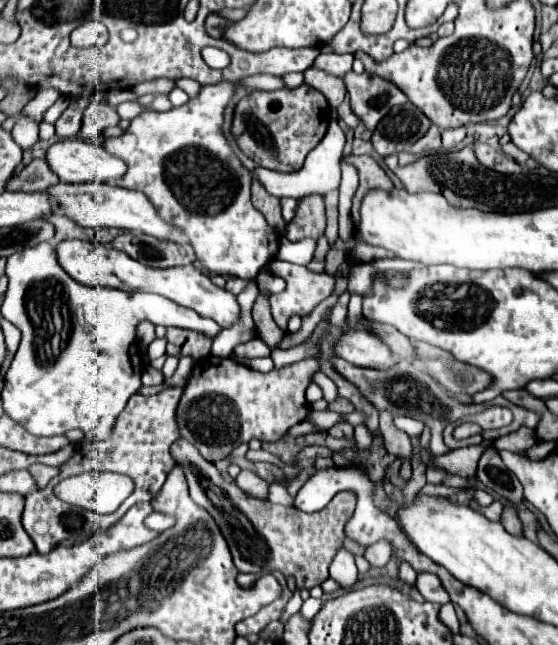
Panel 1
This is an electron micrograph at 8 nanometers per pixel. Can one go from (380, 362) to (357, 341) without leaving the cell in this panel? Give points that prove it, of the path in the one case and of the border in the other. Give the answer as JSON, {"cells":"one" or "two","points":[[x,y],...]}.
{"cells":"one","points":[[369,350]]}

